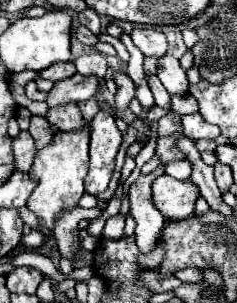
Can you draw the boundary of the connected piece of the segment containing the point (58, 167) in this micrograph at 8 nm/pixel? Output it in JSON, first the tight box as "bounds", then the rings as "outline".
{"bounds":[28,125,88,231],"outline":[[[88,125],[82,133],[56,133],[52,143],[38,151],[34,157],[34,165],[30,169],[30,177],[36,181],[36,189],[28,199],[28,209],[38,217],[40,227],[52,231],[56,219],[74,207],[78,207],[80,197],[84,195],[84,177],[88,173]]]}

